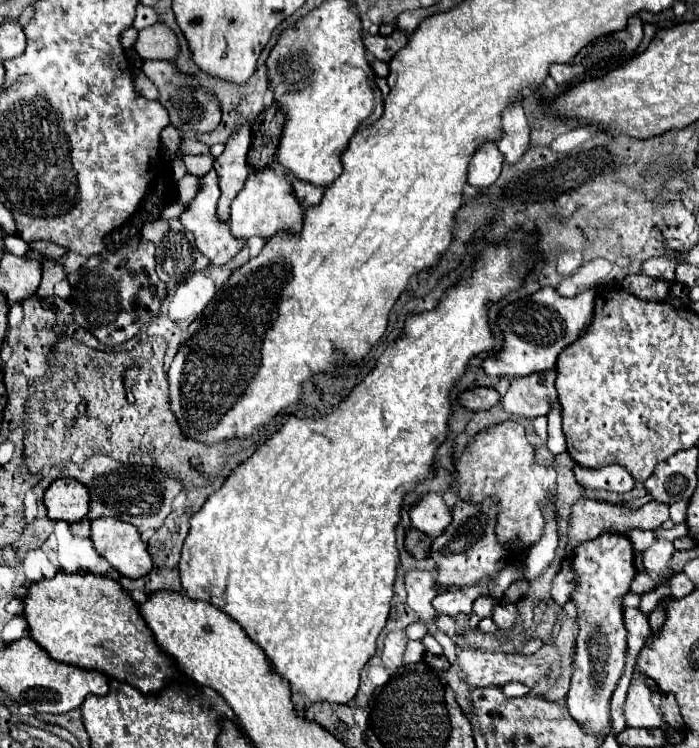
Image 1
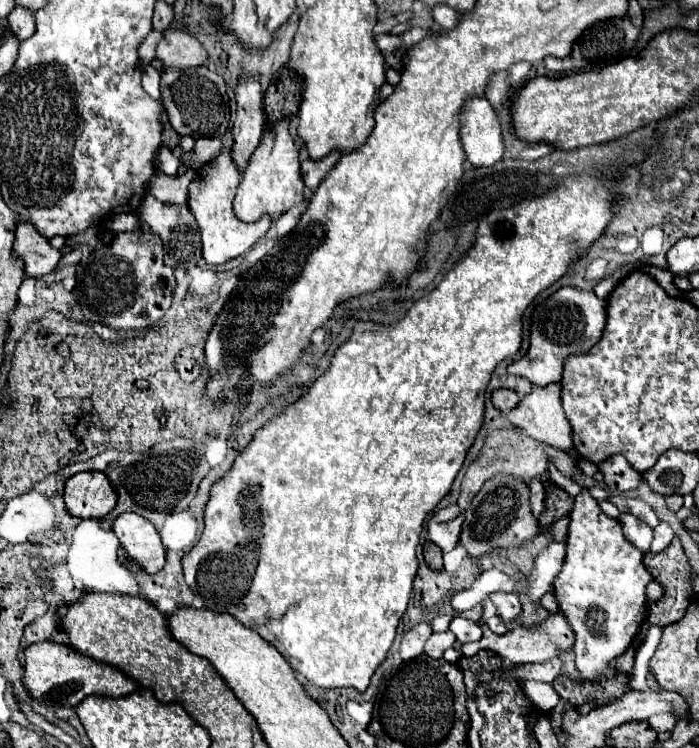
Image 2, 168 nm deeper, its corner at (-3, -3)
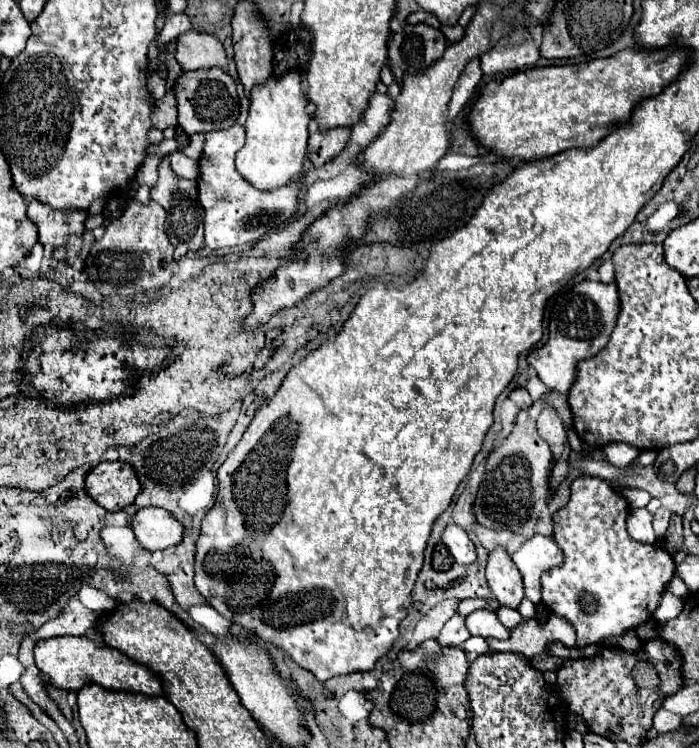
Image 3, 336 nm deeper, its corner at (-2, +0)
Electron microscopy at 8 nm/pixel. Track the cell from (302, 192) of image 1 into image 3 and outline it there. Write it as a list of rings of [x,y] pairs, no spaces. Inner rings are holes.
[[[333,128],[327,132],[315,132],[309,136],[307,156],[315,168],[325,166],[331,158],[335,158],[347,144],[351,130],[349,128]]]

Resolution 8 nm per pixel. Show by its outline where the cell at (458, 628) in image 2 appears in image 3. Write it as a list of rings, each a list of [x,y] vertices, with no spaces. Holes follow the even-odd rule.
[[[475,610],[465,618],[465,628],[471,636],[481,638],[509,638],[509,630],[497,620],[497,616],[491,610]]]

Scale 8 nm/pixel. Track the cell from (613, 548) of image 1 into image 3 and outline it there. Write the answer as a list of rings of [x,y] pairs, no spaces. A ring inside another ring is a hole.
[[[579,476],[571,484],[569,502],[555,514],[553,538],[565,554],[565,562],[559,568],[553,568],[541,576],[543,586],[543,604],[557,616],[569,620],[577,632],[577,648],[585,648],[595,642],[605,642],[609,638],[621,636],[629,630],[635,630],[639,624],[647,622],[667,582],[675,574],[673,556],[657,544],[641,544],[629,538],[625,530],[627,502],[603,480]]]

